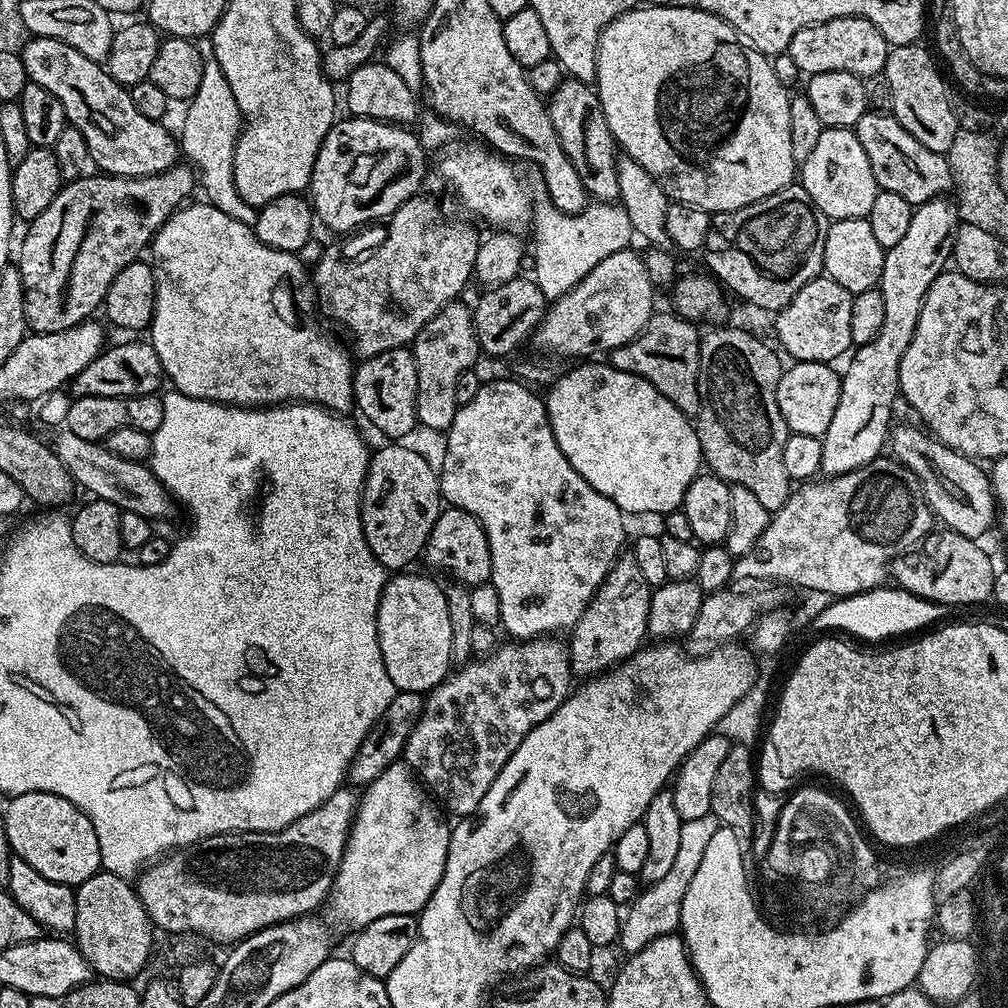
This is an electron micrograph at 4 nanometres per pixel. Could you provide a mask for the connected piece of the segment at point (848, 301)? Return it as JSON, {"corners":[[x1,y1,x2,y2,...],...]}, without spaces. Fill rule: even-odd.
{"corners":[[823,274,816,276,806,286,790,298,785,308,775,313,776,340,775,343,782,349,783,355,799,362,836,362,836,359,847,353,853,347,850,338,850,310,852,309,853,293,847,292,838,282]]}

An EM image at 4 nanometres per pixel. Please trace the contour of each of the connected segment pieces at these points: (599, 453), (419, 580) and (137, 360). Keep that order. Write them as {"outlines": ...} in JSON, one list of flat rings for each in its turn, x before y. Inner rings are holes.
{"outlines":[[[598,362,577,363,575,365,577,368,572,368,565,376,558,377,553,382,548,396,543,397,544,409,548,412,548,421,552,427,552,433,562,450,562,454,566,454,570,466,574,466,574,470,578,470,578,474,582,474,582,478,586,478,586,482,590,482,590,486,594,486,594,490,598,490,598,494,608,496,610,502,617,504,620,511,625,514,631,514,631,512,660,512,659,514,667,514,677,511,684,503,684,495,690,486,690,482,694,482,694,478,701,475,702,472,700,439,693,421,684,416,682,410,678,410,678,406,674,406,674,402,670,402,670,398,658,394,658,390,654,390,654,386,650,386,650,382,646,382,646,378,638,378,638,374,618,370,610,362,604,362,604,364,594,363]],[[404,570,387,581,382,598,376,602,376,642,384,659,384,674,390,678,393,689,402,692,427,694,437,688,450,674,453,667,450,658,450,610,446,591,439,588,428,576,415,576,412,570]],[[128,338,125,344,116,344,105,347,103,352,98,354,98,358,94,358,94,362,90,362,90,366,86,366,86,370,82,370,70,382,71,395,77,396,93,396,94,398,126,398,127,396,151,396,159,393,161,390,160,383,165,383,164,367,158,358,158,354,152,349,151,343,140,341,140,338]]]}

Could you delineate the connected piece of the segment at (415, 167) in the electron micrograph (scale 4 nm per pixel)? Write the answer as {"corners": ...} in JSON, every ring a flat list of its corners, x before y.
{"corners":[[337,119,326,134,314,162,310,185,315,219,332,232,348,232,371,220,391,217,421,191,420,183,424,180,426,149,411,127,386,124,383,120,347,119]]}

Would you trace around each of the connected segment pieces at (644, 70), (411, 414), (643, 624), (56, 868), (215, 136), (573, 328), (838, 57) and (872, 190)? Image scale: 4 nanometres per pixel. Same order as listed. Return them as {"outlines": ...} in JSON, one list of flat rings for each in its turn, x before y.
{"outlines":[[[637,6,622,13,614,22,610,22,602,30,600,41,596,47,596,79,594,91,600,101,602,114,605,115,610,133,628,156,646,174,663,183,664,193,669,201,677,204,689,204,695,208,706,210,709,214,717,212,733,212,742,206,750,206,778,190,793,183,798,172,794,153,790,151,790,92,785,84,778,82,778,74,774,74,772,60,763,56,757,48,740,39,740,36,722,18,702,10,699,6,692,8,643,8]],[[411,347,386,350,368,360,360,360,352,374,352,398,355,407,389,441,400,442,412,431,417,431,416,395,418,370]],[[630,554,621,555,567,637,568,660,577,677,599,676,630,659,640,649,648,636,647,618,650,616,652,592,646,578,642,578,642,570,638,570,638,562,634,562]],[[31,792,13,796,7,803,2,821,15,859,30,862,42,878,69,886,79,886,86,878,101,871,98,834,94,834,90,818,86,818,74,802,58,794]],[[197,37,195,46,205,62,205,68,198,91,185,107,187,110,182,122,182,132,178,134,178,144,181,153,187,155,185,157,199,172,198,182,202,192,204,188,205,199,216,209,230,215,230,218,254,226,258,210,241,198,237,186,234,185,233,155,236,152,237,138,243,128,243,116,238,109,237,99,231,93,230,84,226,76,222,75,221,68,213,56,211,37]],[[627,247,610,254,610,258,602,258,586,278,555,300,534,334,542,349,584,360,602,352,611,353,640,334,654,315,652,303,658,292,650,282,650,274,646,274,643,255,632,251]],[[830,18,830,22,798,30,786,55,794,58,801,74,849,72,863,78,883,73,889,51,888,40,882,38,882,30,878,30,874,22,866,22,866,18]],[[825,128,814,145,810,158,798,172,799,183,810,194,810,198,822,210,822,214,833,220,858,220,867,217,870,206,874,206,874,198,878,191,876,179,870,170,870,158,866,158,866,150,862,150,862,142,858,142,855,131,851,128]]]}

